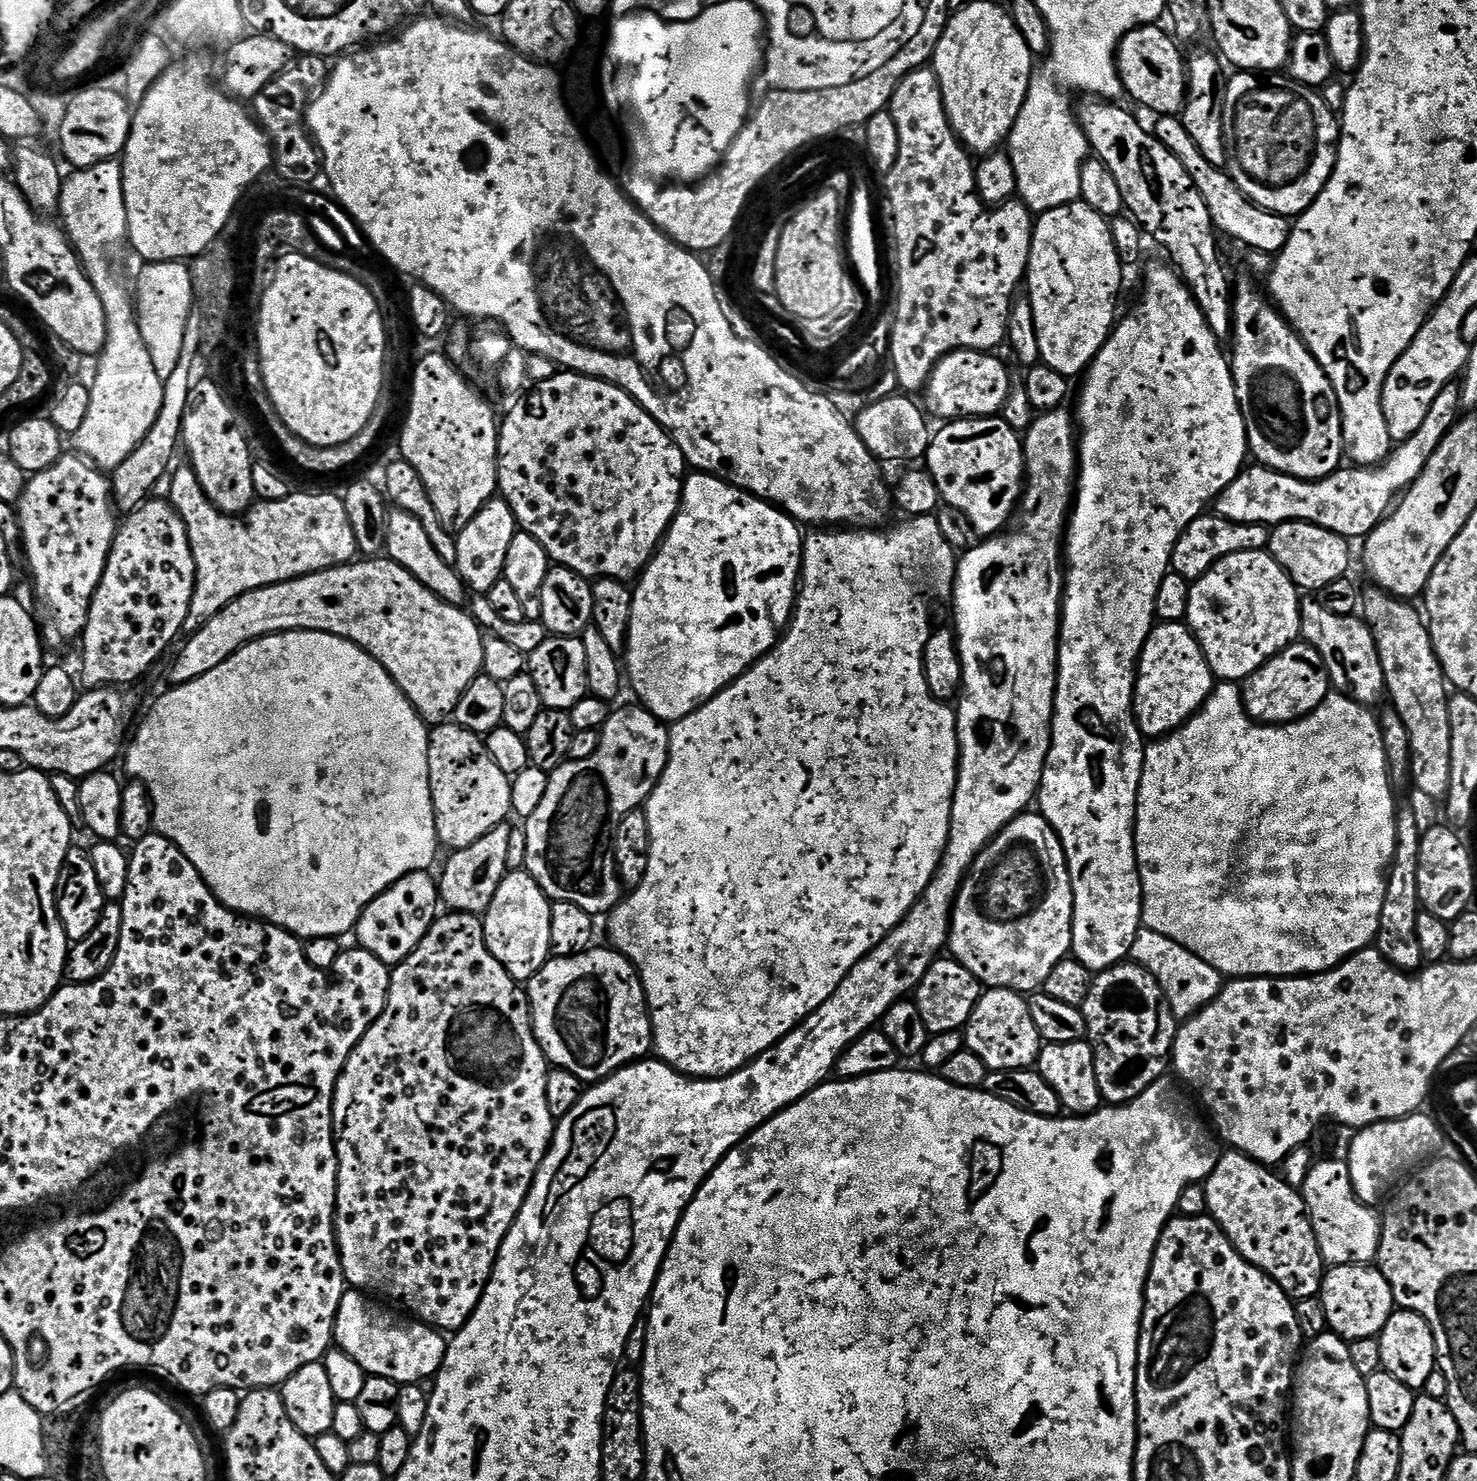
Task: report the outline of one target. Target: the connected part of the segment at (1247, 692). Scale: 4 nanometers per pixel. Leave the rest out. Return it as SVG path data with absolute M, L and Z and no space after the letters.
M1297 642L1282 649L1277 656L1270 658L1253 676L1248 677L1243 685L1244 710L1253 720L1262 724L1289 724L1302 719L1317 708L1330 695L1330 681L1326 662L1322 662L1322 654L1308 644Z

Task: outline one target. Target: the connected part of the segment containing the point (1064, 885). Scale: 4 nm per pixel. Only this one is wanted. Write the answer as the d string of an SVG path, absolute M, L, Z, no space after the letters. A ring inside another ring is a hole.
M1029 810L1015 816L976 856L976 860L972 864L972 871L964 877L964 884L960 887L959 895L956 896L955 906L952 907L952 924L949 926L946 948L951 959L957 960L962 966L966 966L966 970L970 970L970 974L974 974L974 978L978 978L981 985L988 988L1009 988L1012 992L1032 994L1043 989L1046 978L1050 978L1050 970L1054 970L1054 966L1058 966L1058 962L1062 962L1071 953L1073 914L1072 879L1062 842L1055 830L1048 824L1045 816L1040 815L1039 811Z

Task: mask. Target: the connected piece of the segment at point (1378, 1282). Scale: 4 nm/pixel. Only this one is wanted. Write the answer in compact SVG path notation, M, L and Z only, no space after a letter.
M1338 1264L1329 1267L1320 1284L1319 1299L1325 1310L1327 1327L1345 1342L1379 1337L1397 1307L1390 1282L1386 1282L1379 1267L1366 1264Z

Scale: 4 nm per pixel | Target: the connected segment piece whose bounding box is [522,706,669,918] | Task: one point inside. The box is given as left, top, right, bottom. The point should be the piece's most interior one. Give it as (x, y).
(570, 852)

